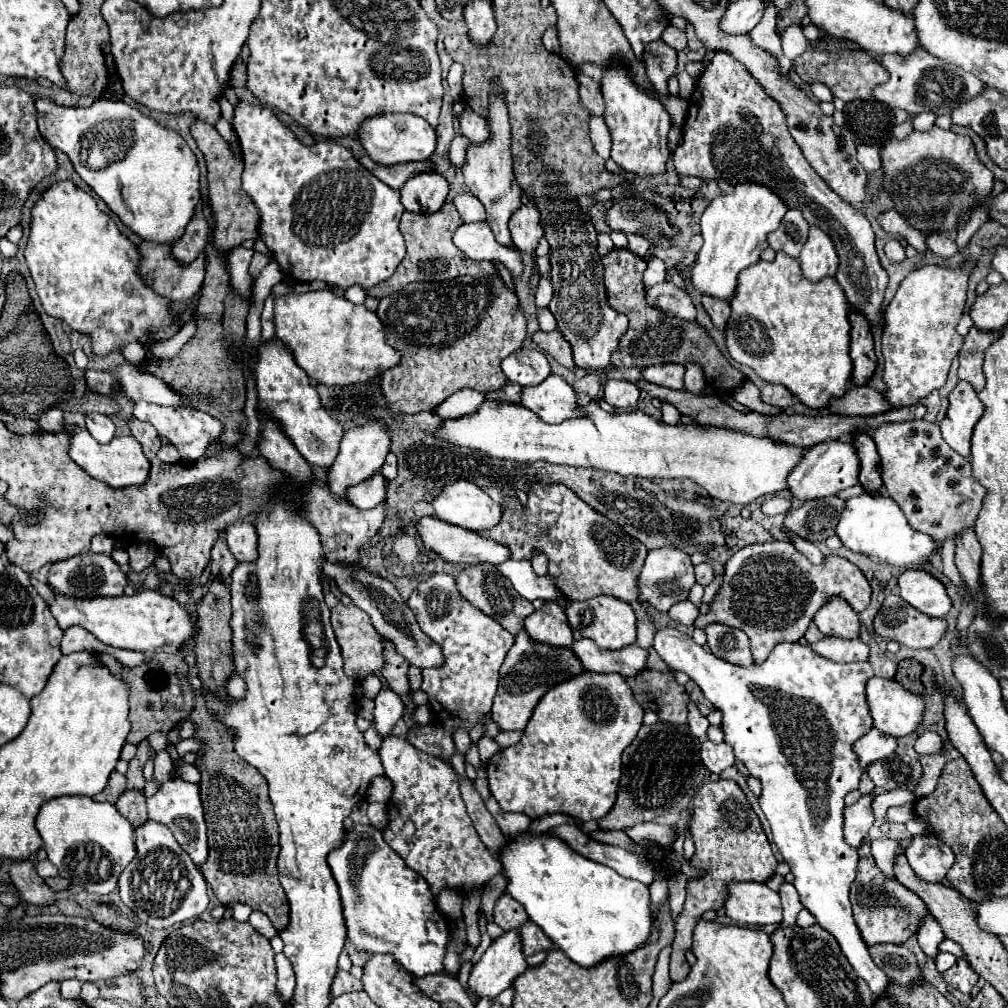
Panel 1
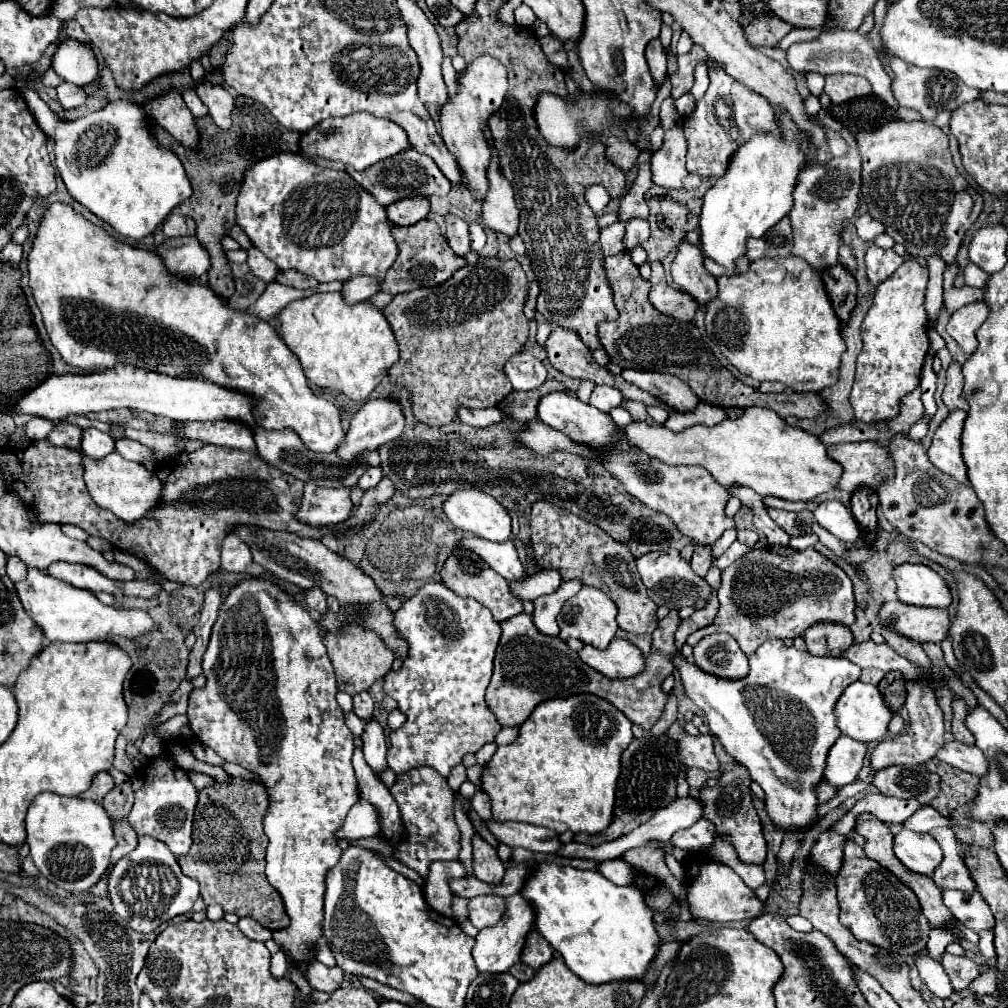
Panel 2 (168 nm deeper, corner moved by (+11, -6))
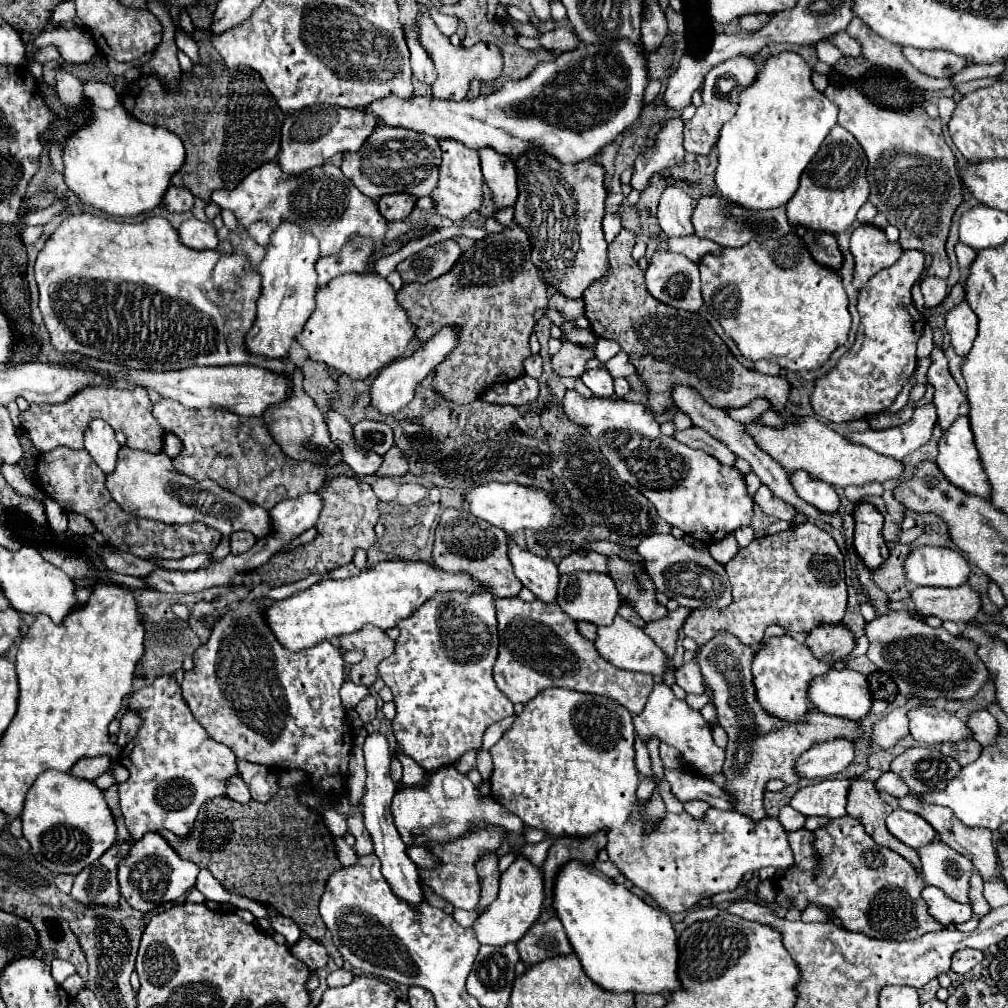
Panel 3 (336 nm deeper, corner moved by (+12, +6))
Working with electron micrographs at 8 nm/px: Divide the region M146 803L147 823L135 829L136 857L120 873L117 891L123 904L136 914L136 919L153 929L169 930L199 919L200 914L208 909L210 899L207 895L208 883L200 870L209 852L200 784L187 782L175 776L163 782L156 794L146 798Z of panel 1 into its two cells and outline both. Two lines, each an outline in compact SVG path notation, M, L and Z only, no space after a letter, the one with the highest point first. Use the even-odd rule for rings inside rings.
M173 777L163 782L156 794L146 798L148 819L160 822L167 826L180 844L181 848L189 854L193 863L198 867L207 859L209 848L207 841L207 827L205 823L204 810L200 798L200 784L194 784Z
M147 819L146 824L135 829L135 851L136 857L119 875L117 891L123 904L136 914L136 919L157 930L169 930L172 927L199 919L200 914L208 909L210 899L207 895L208 883L206 883L200 867L193 863L189 854L178 844L173 832L164 824Z

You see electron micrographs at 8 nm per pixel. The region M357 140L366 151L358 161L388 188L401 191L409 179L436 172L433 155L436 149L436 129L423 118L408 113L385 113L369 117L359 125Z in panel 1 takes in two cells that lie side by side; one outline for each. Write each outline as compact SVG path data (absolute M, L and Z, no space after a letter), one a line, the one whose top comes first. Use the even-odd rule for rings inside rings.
M408 113L373 115L359 125L359 131L355 136L365 149L366 156L382 166L432 158L436 149L436 129L423 118Z
M363 155L358 162L367 168L367 171L371 171L371 174L376 176L376 179L381 180L381 182L387 184L388 188L392 188L395 191L401 191L404 184L417 175L436 172L436 164L432 158L417 162L394 164L394 166L382 166L381 164L376 164L369 156Z

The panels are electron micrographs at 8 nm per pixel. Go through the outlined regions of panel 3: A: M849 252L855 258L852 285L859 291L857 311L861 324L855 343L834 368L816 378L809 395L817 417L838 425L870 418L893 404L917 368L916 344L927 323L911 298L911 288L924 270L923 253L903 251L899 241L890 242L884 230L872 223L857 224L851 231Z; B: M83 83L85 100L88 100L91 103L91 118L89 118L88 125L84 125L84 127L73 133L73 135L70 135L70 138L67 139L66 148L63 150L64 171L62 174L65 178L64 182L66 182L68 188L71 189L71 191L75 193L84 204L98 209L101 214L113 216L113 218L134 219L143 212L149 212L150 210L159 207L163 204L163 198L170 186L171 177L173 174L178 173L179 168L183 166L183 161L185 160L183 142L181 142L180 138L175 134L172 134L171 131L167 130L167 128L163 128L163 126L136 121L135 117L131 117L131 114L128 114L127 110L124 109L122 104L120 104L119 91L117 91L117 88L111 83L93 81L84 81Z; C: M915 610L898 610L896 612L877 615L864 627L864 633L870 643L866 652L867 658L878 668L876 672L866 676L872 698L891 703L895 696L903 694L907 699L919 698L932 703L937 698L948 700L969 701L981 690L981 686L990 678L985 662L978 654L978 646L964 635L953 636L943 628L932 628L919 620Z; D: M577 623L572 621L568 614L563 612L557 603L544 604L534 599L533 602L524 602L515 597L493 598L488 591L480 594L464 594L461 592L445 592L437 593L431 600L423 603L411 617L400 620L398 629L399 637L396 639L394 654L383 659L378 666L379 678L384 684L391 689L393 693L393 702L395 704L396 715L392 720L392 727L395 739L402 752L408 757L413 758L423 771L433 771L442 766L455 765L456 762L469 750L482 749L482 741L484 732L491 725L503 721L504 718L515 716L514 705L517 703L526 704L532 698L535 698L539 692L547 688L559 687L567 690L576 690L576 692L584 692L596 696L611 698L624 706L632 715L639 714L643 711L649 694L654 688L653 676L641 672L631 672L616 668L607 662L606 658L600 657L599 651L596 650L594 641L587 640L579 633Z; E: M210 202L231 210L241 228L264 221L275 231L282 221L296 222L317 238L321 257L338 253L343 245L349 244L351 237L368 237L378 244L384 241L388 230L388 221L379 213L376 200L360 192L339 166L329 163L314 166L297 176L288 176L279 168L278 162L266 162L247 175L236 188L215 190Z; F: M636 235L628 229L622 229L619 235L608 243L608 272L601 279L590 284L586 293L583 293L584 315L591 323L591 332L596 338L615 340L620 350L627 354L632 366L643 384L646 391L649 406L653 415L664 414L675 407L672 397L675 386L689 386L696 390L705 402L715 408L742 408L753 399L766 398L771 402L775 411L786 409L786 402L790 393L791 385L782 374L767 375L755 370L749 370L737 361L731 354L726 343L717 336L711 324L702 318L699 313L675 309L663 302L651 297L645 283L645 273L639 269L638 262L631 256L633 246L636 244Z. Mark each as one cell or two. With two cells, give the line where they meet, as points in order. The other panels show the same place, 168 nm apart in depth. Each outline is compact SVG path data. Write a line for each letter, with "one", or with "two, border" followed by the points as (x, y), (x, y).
A: two, border (903, 251), (893, 264), (880, 269), (859, 290)
B: two, border (118, 101), (113, 107), (109, 108), (97, 105), (91, 106)
C: two, border (878, 670), (884, 671), (889, 676), (898, 692)
D: two, border (493, 598), (499, 643), (498, 654), (492, 667), (492, 674), (497, 687), (514, 704)
E: one
F: one

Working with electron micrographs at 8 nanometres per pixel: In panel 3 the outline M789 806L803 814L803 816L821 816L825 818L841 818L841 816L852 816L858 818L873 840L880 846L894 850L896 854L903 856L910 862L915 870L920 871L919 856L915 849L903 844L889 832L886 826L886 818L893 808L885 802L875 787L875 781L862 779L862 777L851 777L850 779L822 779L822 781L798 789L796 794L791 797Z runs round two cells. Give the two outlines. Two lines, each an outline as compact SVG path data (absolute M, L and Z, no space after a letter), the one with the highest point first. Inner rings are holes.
M851 777L847 793L846 812L853 818L858 818L873 840L880 846L894 850L910 862L915 870L920 871L919 856L915 849L903 844L889 832L886 818L893 808L885 802L875 787L875 781Z
M822 779L822 781L798 789L789 806L803 816L841 818L846 816L847 793L850 779Z

